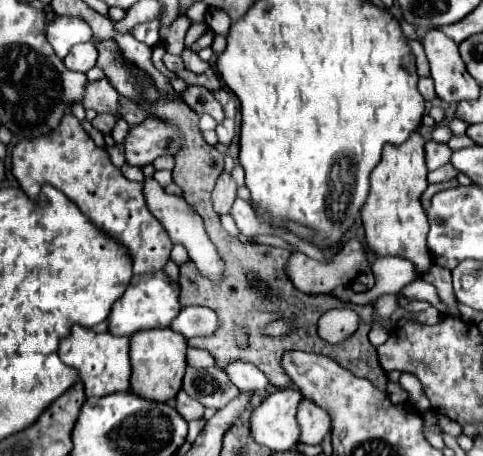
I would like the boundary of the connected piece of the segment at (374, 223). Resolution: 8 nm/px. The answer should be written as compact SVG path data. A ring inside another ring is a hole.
M413 133L403 145L385 145L381 163L371 173L371 191L361 209L363 227L365 227L365 243L367 251L373 257L403 257L409 259L415 267L417 279L423 279L433 259L429 257L427 249L427 215L419 203L421 193L427 189L427 167L425 167L425 153L423 153L423 137Z

